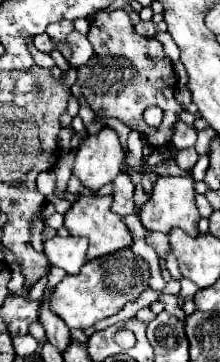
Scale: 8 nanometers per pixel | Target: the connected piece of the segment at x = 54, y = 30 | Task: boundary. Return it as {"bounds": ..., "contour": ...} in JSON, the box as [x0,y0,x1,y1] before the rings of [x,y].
{"bounds":[46,20,74,58],"contour":[[[68,20],[50,24],[50,26],[46,28],[46,34],[52,38],[52,42],[56,44],[56,48],[58,48],[66,58],[72,56],[72,48],[70,48],[70,44],[66,42],[66,38],[68,38],[68,34],[70,34],[72,30],[74,30],[74,24],[68,22]]]}

